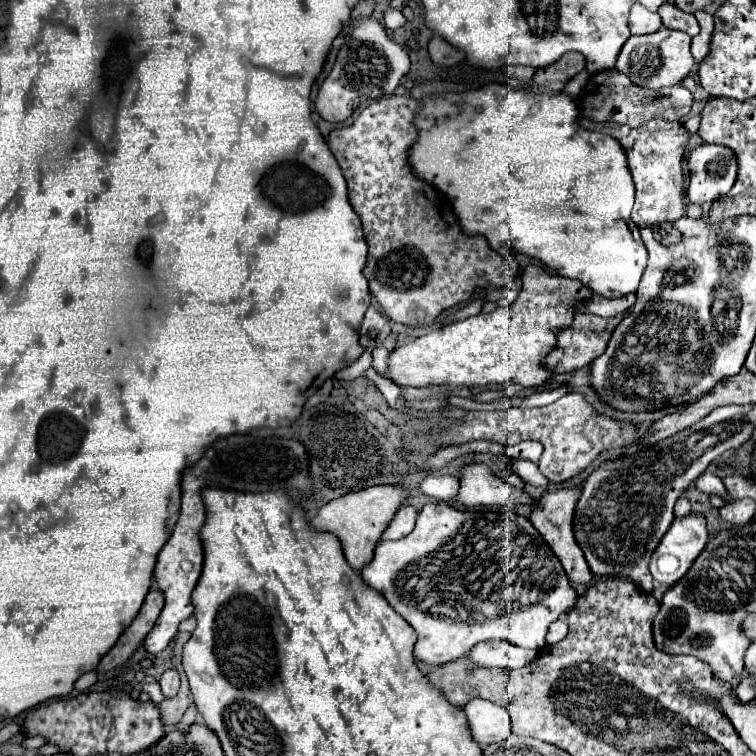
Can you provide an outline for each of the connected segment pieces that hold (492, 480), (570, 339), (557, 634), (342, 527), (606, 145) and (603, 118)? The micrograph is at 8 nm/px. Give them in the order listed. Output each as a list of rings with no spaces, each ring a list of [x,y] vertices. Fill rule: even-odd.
[[[477,462],[465,466],[457,502],[465,506],[465,510],[503,506],[527,506],[529,510],[535,510],[541,506],[525,488],[515,488],[503,482],[501,478],[491,474],[485,464]]]
[[[577,314],[577,318],[573,320],[571,326],[567,326],[565,330],[561,330],[557,334],[557,348],[545,358],[545,364],[555,372],[555,374],[563,374],[563,372],[571,372],[571,370],[579,370],[583,366],[589,366],[595,358],[599,358],[605,352],[605,346],[615,330],[615,326],[627,316],[619,314],[615,318],[599,318],[593,314]]]
[[[561,616],[559,620],[555,620],[555,622],[549,626],[549,632],[547,632],[547,644],[553,644],[553,642],[563,640],[565,634],[567,634],[567,620],[565,620],[565,616]]]
[[[373,486],[373,488],[359,490],[359,492],[351,492],[351,494],[345,494],[337,500],[325,504],[317,512],[317,516],[311,518],[309,524],[313,530],[331,532],[333,536],[337,536],[341,542],[343,554],[347,556],[349,566],[355,572],[361,572],[361,568],[365,568],[365,564],[369,564],[369,560],[373,558],[377,540],[381,538],[383,530],[391,522],[397,508],[403,504],[405,496],[407,494],[403,492],[401,486]]]
[[[489,84],[481,90],[468,90],[463,93],[445,92],[426,97],[419,116],[415,116],[415,124],[421,132],[419,132],[417,142],[413,144],[413,150],[411,150],[411,168],[417,170],[417,176],[421,176],[423,180],[437,186],[443,194],[449,196],[453,210],[459,218],[459,224],[467,234],[481,234],[481,236],[485,234],[489,246],[493,250],[497,250],[499,254],[503,254],[503,256],[509,256],[509,254],[531,256],[535,260],[539,260],[541,264],[545,264],[547,268],[555,270],[559,276],[579,280],[593,294],[599,294],[603,298],[623,298],[623,296],[633,294],[637,290],[641,276],[645,272],[645,264],[647,264],[645,244],[641,240],[635,240],[635,236],[631,232],[629,214],[633,208],[633,194],[635,194],[633,180],[631,180],[631,174],[627,168],[627,158],[625,158],[621,144],[617,144],[617,140],[613,140],[611,136],[605,136],[599,132],[591,132],[591,136],[589,136],[589,132],[579,126],[577,116],[579,116],[579,110],[577,110],[575,100],[565,94],[557,94],[557,96],[529,94],[529,92],[509,90],[507,86],[501,86],[501,84]],[[463,154],[465,156],[479,156],[481,158],[479,170],[463,170]]]
[[[613,68],[613,70],[593,74],[587,80],[587,86],[583,88],[583,92],[579,94],[577,104],[581,114],[587,118],[593,118],[597,122],[617,122],[617,124],[627,124],[629,128],[637,128],[655,118],[680,122],[681,118],[685,118],[691,110],[693,94],[681,84],[671,88],[661,88],[657,92],[649,88],[641,88],[633,84],[623,72],[617,72]]]

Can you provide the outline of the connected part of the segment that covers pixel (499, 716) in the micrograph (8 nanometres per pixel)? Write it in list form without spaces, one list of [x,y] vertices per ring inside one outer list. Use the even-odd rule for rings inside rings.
[[[473,698],[469,704],[465,704],[463,712],[467,716],[471,738],[479,746],[503,742],[511,734],[507,712],[489,700]]]

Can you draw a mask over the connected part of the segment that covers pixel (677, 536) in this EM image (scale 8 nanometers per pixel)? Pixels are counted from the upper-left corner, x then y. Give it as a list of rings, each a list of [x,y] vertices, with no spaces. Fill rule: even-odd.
[[[687,514],[685,518],[675,518],[671,528],[667,530],[667,534],[663,536],[661,544],[655,548],[653,556],[651,556],[651,576],[655,582],[673,586],[677,580],[681,580],[685,576],[685,572],[689,572],[689,568],[693,566],[693,560],[697,560],[699,552],[703,552],[705,544],[709,542],[709,534],[705,528],[705,518],[701,514]]]

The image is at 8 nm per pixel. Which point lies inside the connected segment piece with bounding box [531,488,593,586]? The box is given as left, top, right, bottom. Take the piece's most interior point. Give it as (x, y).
(553, 521)

